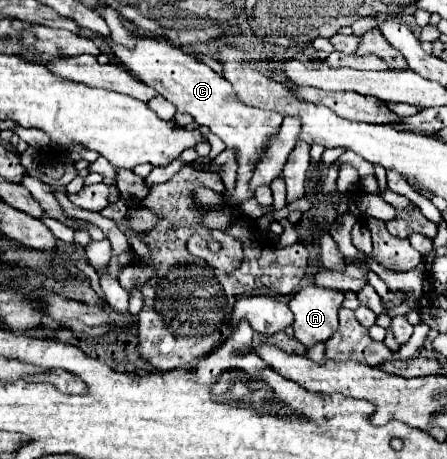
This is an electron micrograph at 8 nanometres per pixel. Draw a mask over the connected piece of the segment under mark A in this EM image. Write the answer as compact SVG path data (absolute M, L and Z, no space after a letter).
M315 284L303 286L289 300L289 308L295 314L293 330L295 338L303 346L325 342L337 330L337 312L343 302L343 292L319 288Z

